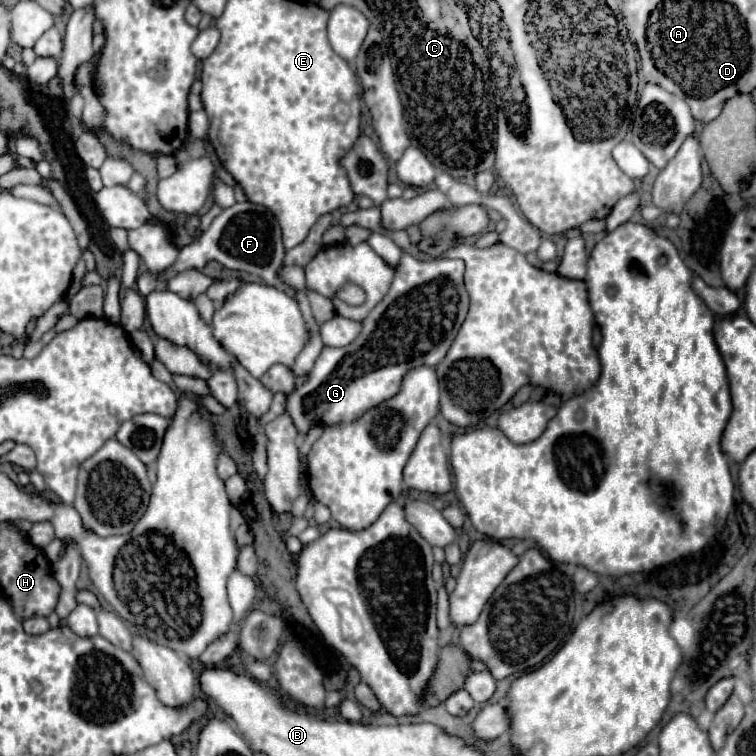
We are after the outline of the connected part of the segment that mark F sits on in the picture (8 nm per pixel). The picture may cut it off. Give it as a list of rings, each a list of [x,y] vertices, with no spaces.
[[[243,201],[243,203],[235,203],[229,209],[223,209],[223,213],[213,219],[211,227],[199,239],[185,245],[181,249],[173,269],[169,269],[165,275],[151,275],[151,273],[139,275],[137,291],[139,291],[139,295],[145,297],[155,289],[165,289],[165,281],[175,277],[181,271],[187,271],[187,269],[193,269],[193,267],[203,269],[209,261],[219,261],[227,269],[257,275],[267,285],[281,287],[291,295],[291,289],[281,285],[281,279],[277,275],[281,261],[283,261],[283,255],[285,255],[285,249],[283,249],[283,241],[281,241],[281,229],[279,229],[279,223],[275,221],[273,213],[267,207]]]

